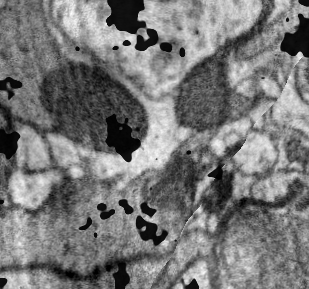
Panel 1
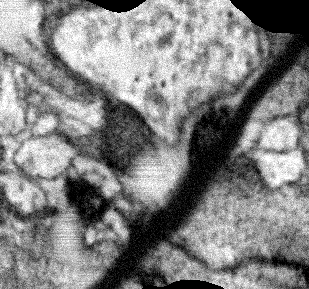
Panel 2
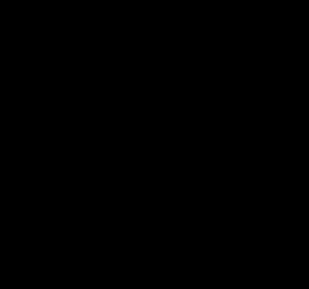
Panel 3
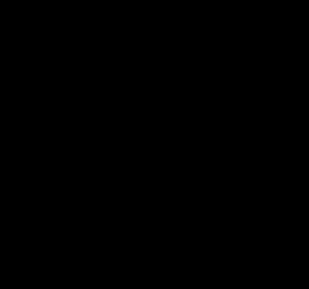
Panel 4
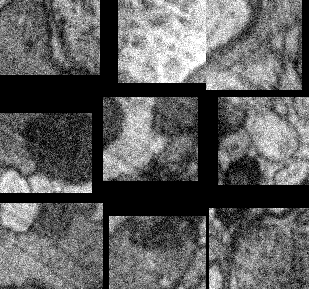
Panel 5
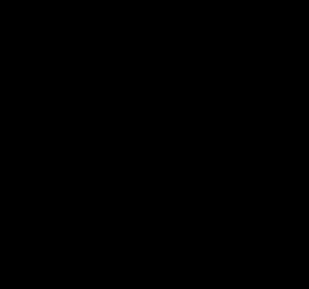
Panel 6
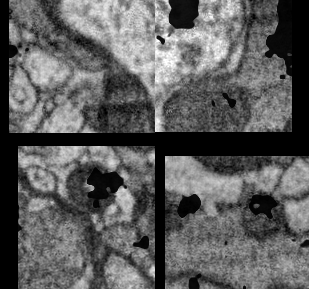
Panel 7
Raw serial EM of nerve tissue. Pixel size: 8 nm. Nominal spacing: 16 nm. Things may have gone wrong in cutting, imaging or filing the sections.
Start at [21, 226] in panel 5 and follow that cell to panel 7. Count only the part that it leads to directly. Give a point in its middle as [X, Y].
[302, 216]

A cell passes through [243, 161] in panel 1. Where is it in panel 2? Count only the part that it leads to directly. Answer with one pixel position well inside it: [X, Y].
[45, 155]

